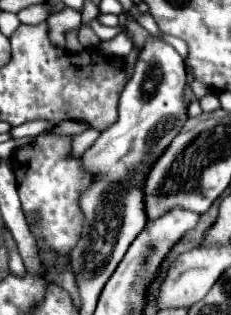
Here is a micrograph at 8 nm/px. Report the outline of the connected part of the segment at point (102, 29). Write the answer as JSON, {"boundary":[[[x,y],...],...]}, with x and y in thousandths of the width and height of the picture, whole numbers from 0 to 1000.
{"boundary":[[[420,57],[398,63],[385,79],[437,130],[476,127],[511,105],[541,95],[541,86],[524,79],[511,79],[506,86],[450,83],[420,63]]]}

